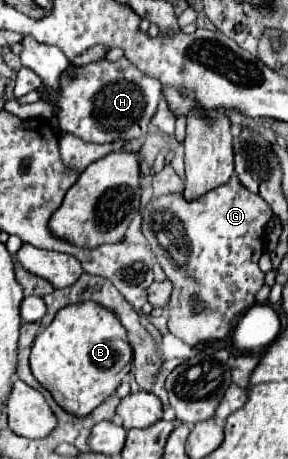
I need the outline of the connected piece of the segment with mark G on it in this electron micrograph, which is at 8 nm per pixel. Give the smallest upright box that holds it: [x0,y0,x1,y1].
[140,175,270,347]

